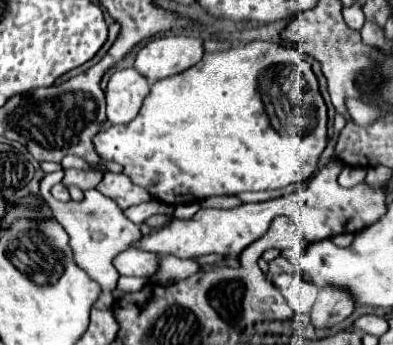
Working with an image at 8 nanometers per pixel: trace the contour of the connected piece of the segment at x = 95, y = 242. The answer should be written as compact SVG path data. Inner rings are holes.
M86 190L82 202L70 200L66 204L58 204L58 200L52 198L50 210L52 210L52 216L60 222L60 226L66 230L70 238L68 244L70 244L76 266L82 268L88 274L88 278L92 278L100 286L100 296L94 302L94 308L108 310L110 304L114 302L112 290L118 280L118 272L112 266L112 260L118 252L128 250L130 244L140 238L140 228L122 214L122 210L118 208L114 200L110 200L98 190Z

